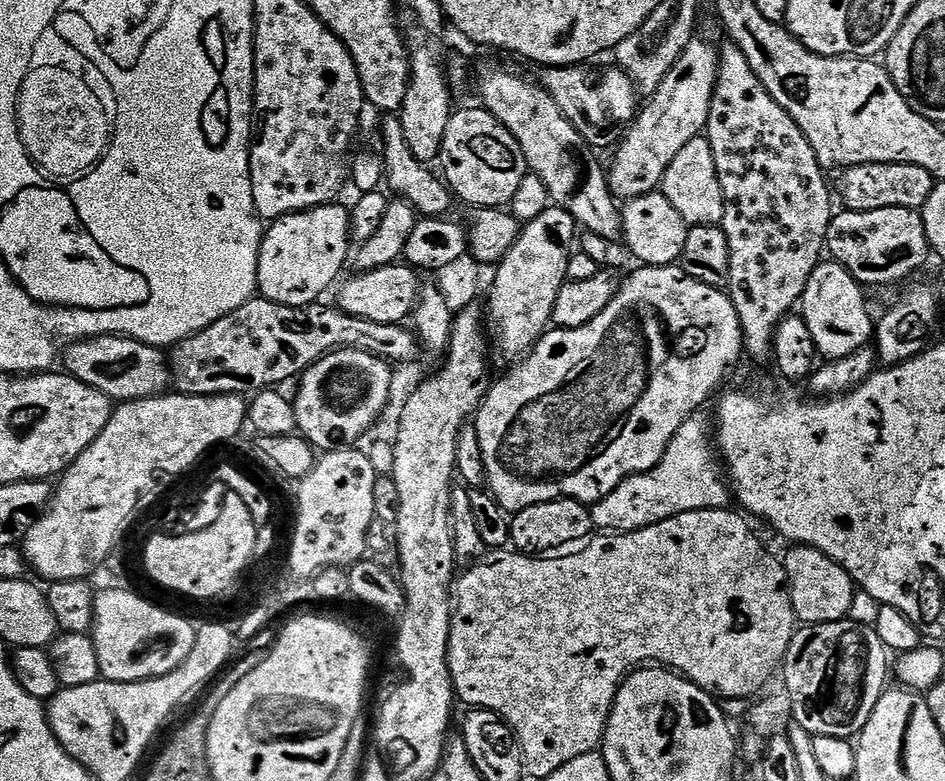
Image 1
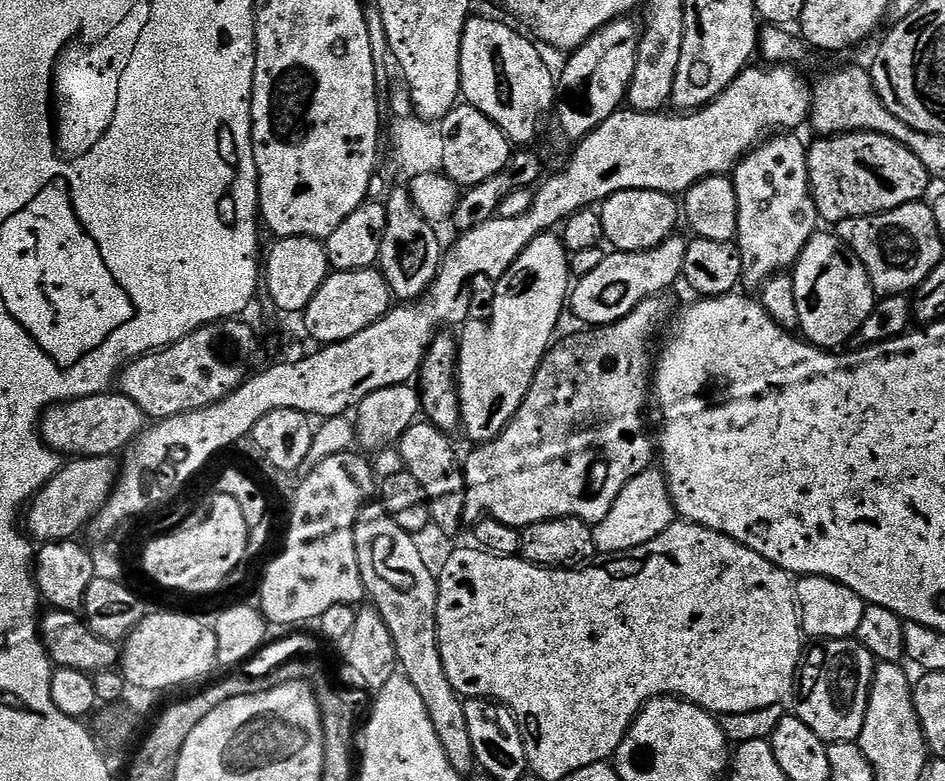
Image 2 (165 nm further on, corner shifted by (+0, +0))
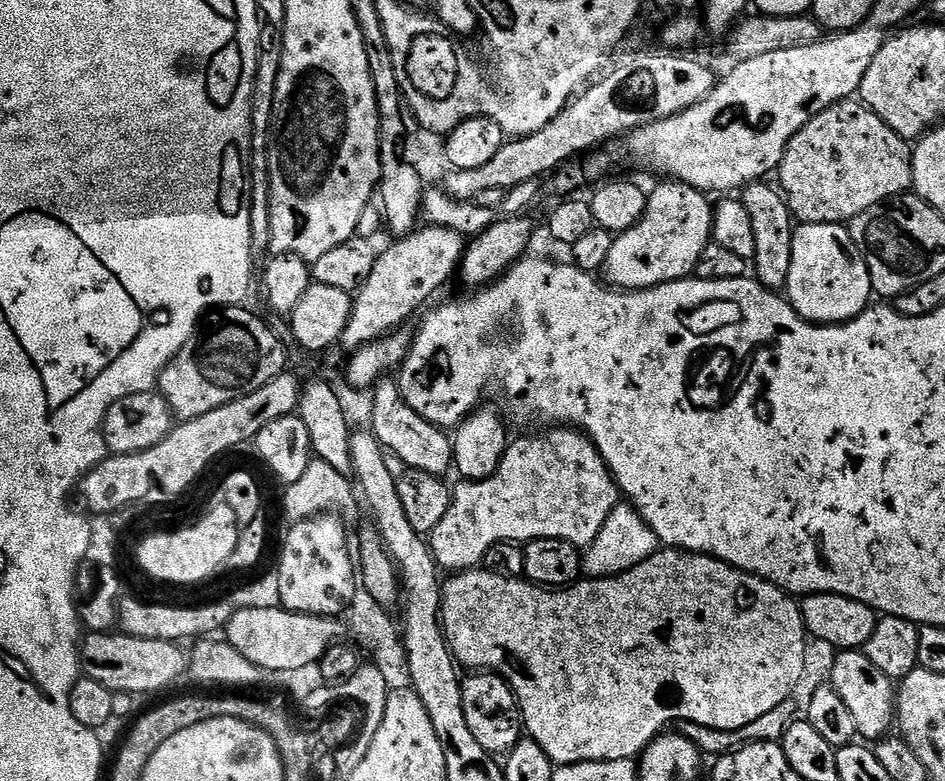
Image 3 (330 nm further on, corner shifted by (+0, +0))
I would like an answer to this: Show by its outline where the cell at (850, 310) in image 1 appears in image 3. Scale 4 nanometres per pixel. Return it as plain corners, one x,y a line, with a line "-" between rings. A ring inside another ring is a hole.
800,224
793,232
794,245
791,246
786,298
795,312
808,323
814,324
842,324
864,312
874,294
870,272
847,227
840,224

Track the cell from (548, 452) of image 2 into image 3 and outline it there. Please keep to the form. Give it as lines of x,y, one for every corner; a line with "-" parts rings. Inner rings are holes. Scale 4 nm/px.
556,426
543,434
524,434
521,440
513,439
498,470
494,470
490,478
461,479
459,483
452,488
452,501
450,510
446,510
446,518
442,518
442,522
438,522
438,526
434,526
430,533
432,557
448,574
481,567
484,555
495,544
558,538
581,550
587,549
598,538
602,522
610,518
622,496
592,439
571,426

